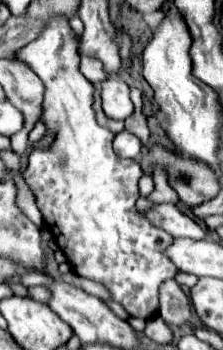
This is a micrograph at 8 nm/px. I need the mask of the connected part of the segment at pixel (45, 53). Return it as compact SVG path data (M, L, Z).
M53 18L43 34L33 40L31 44L17 50L17 58L27 62L31 70L43 80L45 84L45 100L43 100L43 114L41 118L47 124L47 130L55 132L55 142L51 150L41 152L35 150L29 158L29 166L23 172L23 180L33 190L37 198L37 208L43 214L45 224L51 228L55 242L67 256L71 270L87 280L103 284L111 298L119 302L129 316L137 318L153 318L159 312L159 298L157 290L159 284L167 278L177 274L177 266L163 254L171 244L171 234L159 230L147 222L143 214L135 210L135 202L139 198L137 182L143 176L141 166L135 160L119 158L113 148L113 132L99 126L93 112L93 86L91 82L79 72L79 52L75 32L71 30L65 18Z

